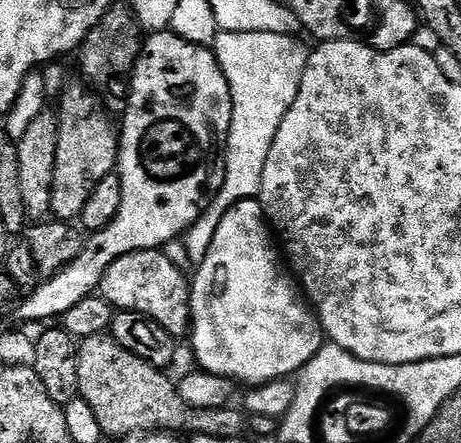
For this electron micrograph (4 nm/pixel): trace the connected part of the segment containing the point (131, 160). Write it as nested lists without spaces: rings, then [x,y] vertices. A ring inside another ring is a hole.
[[[171,30],[151,33],[145,39],[140,57],[136,63],[136,69],[132,72],[130,87],[128,89],[128,107],[122,113],[122,123],[119,125],[120,134],[120,158],[118,161],[118,175],[122,182],[122,206],[118,206],[118,214],[114,218],[114,222],[110,222],[110,226],[106,226],[100,232],[93,232],[84,241],[84,249],[82,254],[78,254],[78,258],[74,258],[74,262],[70,262],[61,270],[57,276],[51,276],[49,280],[42,284],[35,285],[27,293],[28,296],[24,301],[21,299],[20,316],[24,320],[48,320],[44,322],[52,322],[55,318],[62,318],[66,314],[66,310],[70,310],[70,306],[75,306],[77,302],[82,302],[82,298],[93,295],[99,289],[102,278],[106,274],[106,270],[118,258],[122,258],[131,252],[141,252],[147,248],[162,249],[164,244],[171,240],[183,237],[184,233],[192,227],[193,222],[208,209],[209,204],[218,194],[218,190],[222,190],[222,182],[224,181],[224,151],[228,148],[228,131],[232,125],[232,95],[230,94],[230,86],[226,82],[226,78],[220,69],[220,63],[216,61],[215,51],[211,47],[203,44],[195,44],[194,42],[186,42],[186,38],[178,38],[178,34],[174,34]]]

